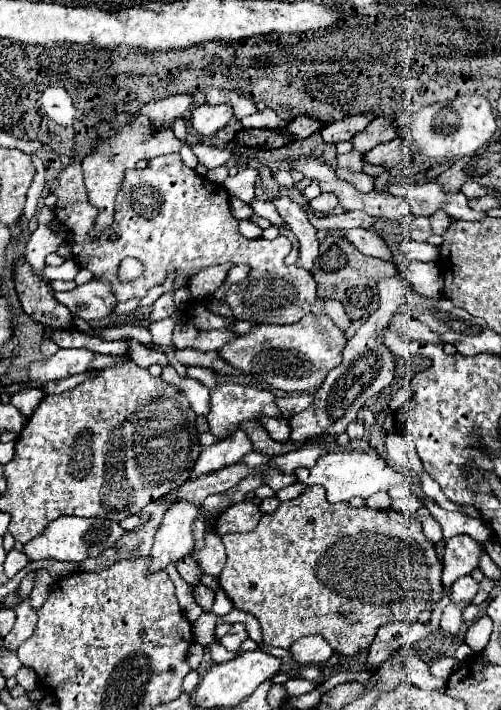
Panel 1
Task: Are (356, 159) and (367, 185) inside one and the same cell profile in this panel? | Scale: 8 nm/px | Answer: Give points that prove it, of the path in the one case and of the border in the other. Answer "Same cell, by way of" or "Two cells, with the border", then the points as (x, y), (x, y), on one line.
Two cells, with the border (336, 159), (338, 167), (340, 169), (344, 169), (344, 171), (351, 171), (354, 173), (359, 173), (360, 171), (363, 171)

